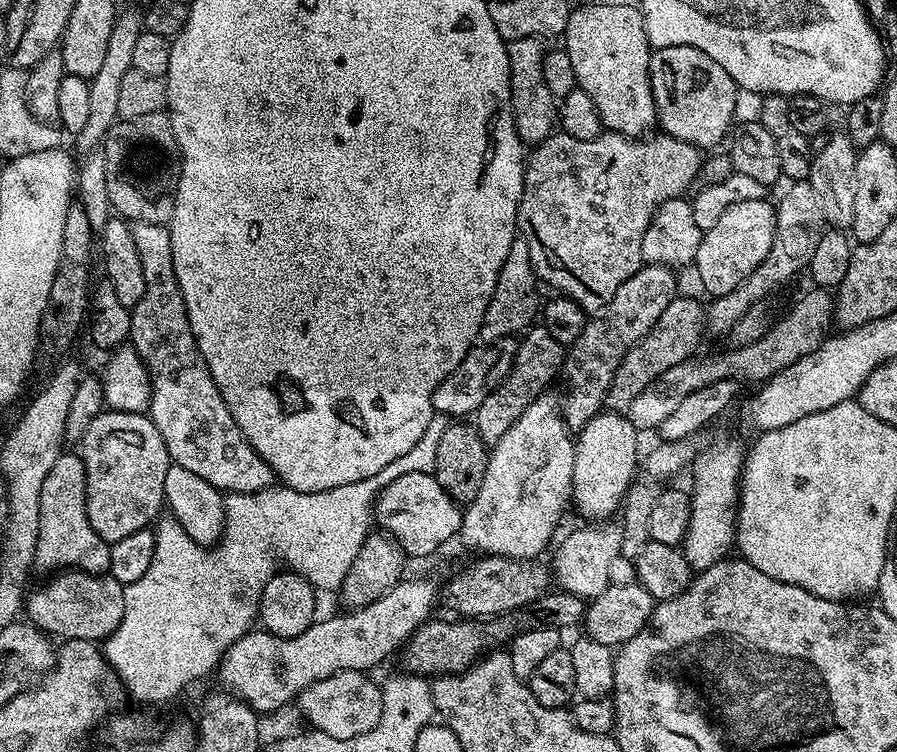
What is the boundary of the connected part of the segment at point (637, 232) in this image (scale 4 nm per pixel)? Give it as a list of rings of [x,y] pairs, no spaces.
[[[556,130],[531,149],[524,166],[524,189],[516,215],[519,235],[530,246],[530,258],[537,277],[561,296],[569,296],[589,314],[601,312],[614,298],[618,286],[644,264],[642,237],[650,218],[662,202],[679,200],[691,189],[700,169],[701,149],[681,138],[665,134],[643,138],[603,131],[598,138],[582,142]]]

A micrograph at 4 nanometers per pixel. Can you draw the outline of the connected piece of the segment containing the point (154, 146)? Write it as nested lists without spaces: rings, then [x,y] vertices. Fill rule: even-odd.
[[[164,112],[120,120],[108,131],[102,151],[106,158],[106,187],[111,211],[138,224],[168,224],[174,214],[180,181],[180,147]]]

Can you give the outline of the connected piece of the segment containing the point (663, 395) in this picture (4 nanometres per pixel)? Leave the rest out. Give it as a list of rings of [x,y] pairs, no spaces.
[[[809,287],[809,292],[793,306],[792,312],[785,314],[780,321],[773,323],[758,342],[750,342],[741,348],[729,347],[728,352],[716,352],[713,356],[697,354],[686,362],[678,362],[678,366],[670,366],[663,374],[658,374],[634,402],[626,409],[629,422],[638,430],[644,428],[659,429],[660,423],[670,415],[694,390],[702,390],[702,386],[710,386],[710,382],[723,380],[768,380],[778,370],[786,370],[798,358],[810,354],[829,335],[828,323],[834,320],[834,296],[829,289]]]

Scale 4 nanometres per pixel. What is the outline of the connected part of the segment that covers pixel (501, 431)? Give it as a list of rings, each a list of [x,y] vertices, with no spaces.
[[[532,326],[519,337],[514,354],[514,362],[506,374],[506,378],[486,398],[482,398],[482,406],[478,406],[474,413],[474,423],[482,442],[489,446],[497,444],[522,418],[526,406],[534,402],[541,394],[549,391],[552,379],[561,375],[566,359],[565,345],[558,343],[543,326]]]

